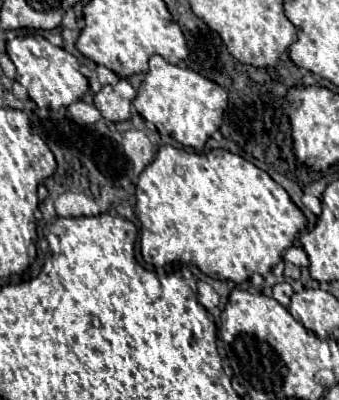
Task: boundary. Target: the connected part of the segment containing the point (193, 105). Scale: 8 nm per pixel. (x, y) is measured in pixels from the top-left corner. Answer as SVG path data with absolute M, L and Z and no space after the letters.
M153 56L149 60L149 72L139 86L137 98L133 100L133 106L147 122L153 122L159 132L167 130L181 146L201 150L213 136L213 132L221 126L227 106L227 92L219 84L203 78L189 68L173 66L165 58Z

